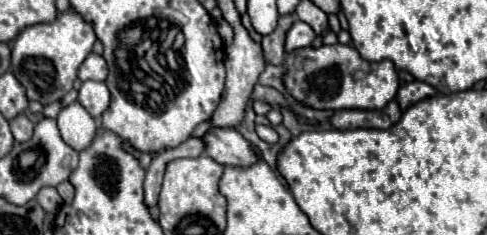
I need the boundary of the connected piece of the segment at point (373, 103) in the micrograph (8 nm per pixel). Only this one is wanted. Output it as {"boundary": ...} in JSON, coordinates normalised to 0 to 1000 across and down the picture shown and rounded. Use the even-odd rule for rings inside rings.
{"boundary":[[[684,187],[659,204],[622,204],[589,230],[585,366],[614,434],[643,460],[700,468],[700,460],[741,460],[741,468],[782,468],[791,460],[819,383],[819,323],[807,264],[754,264],[737,238],[725,196]]]}

